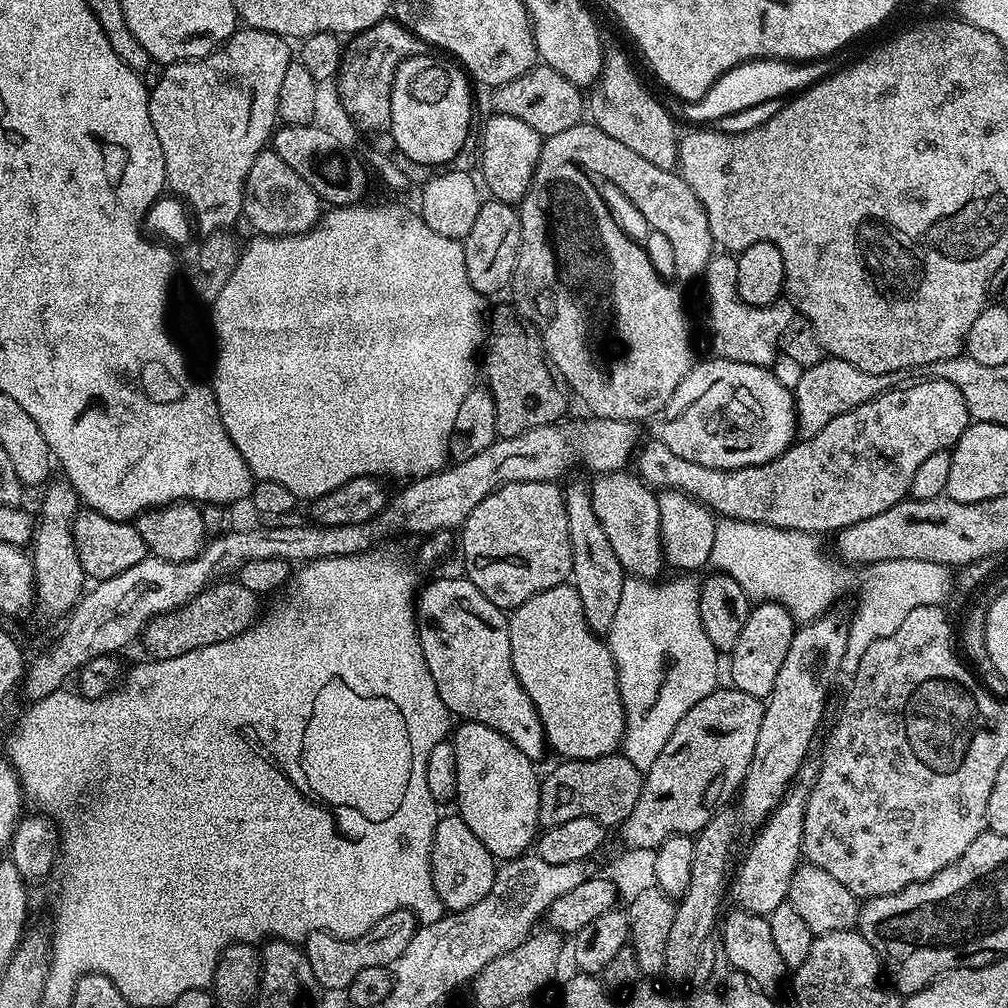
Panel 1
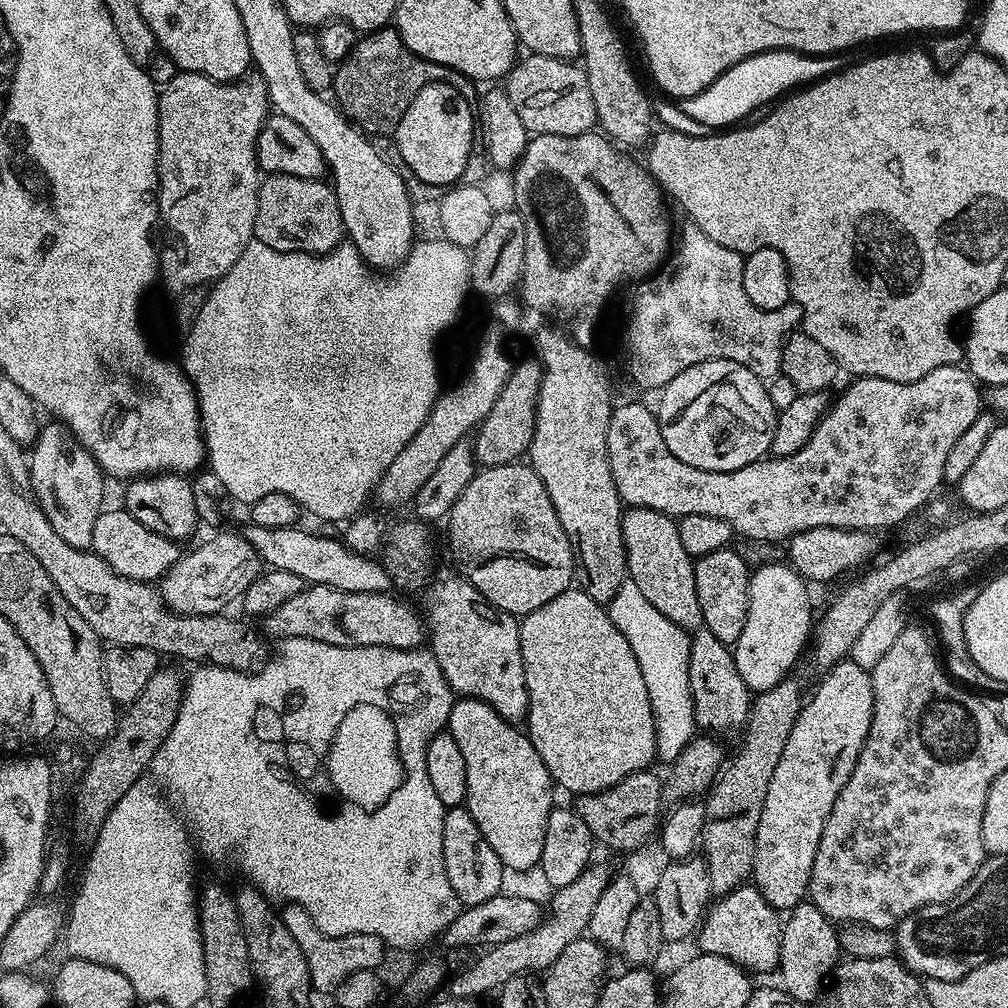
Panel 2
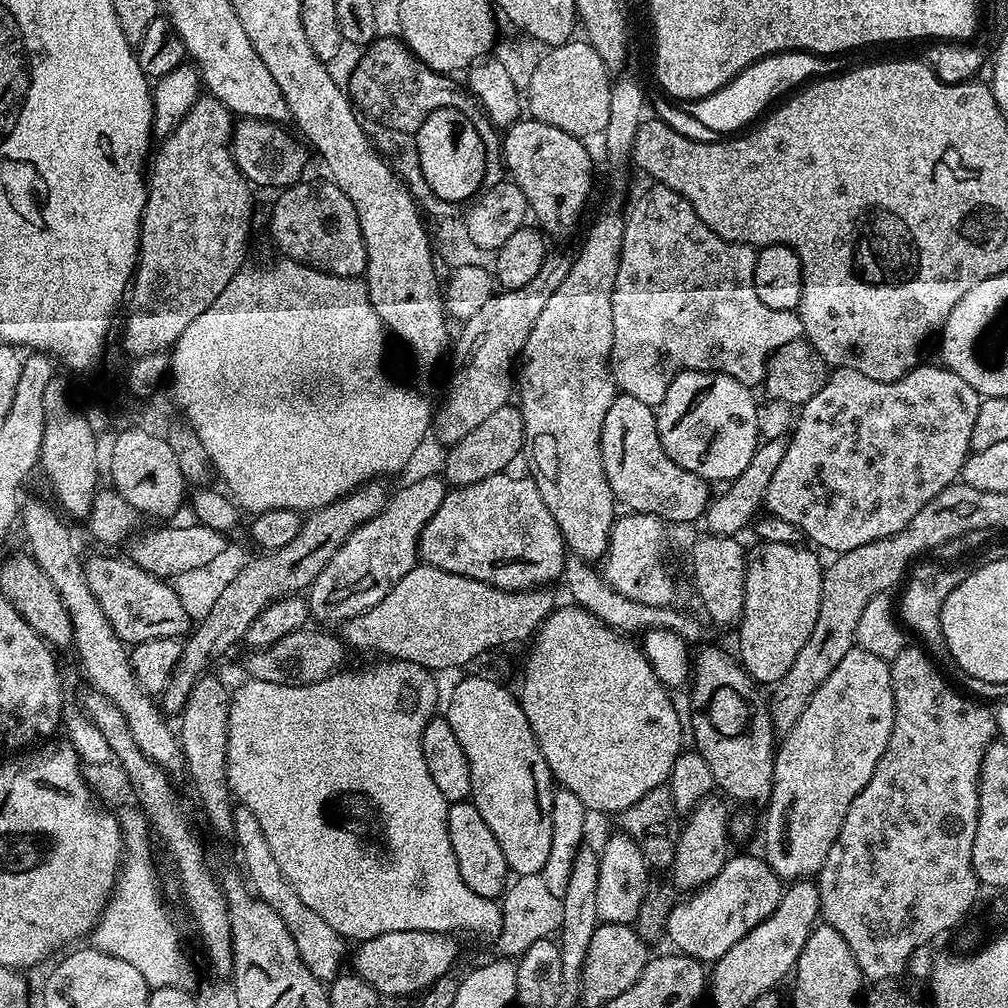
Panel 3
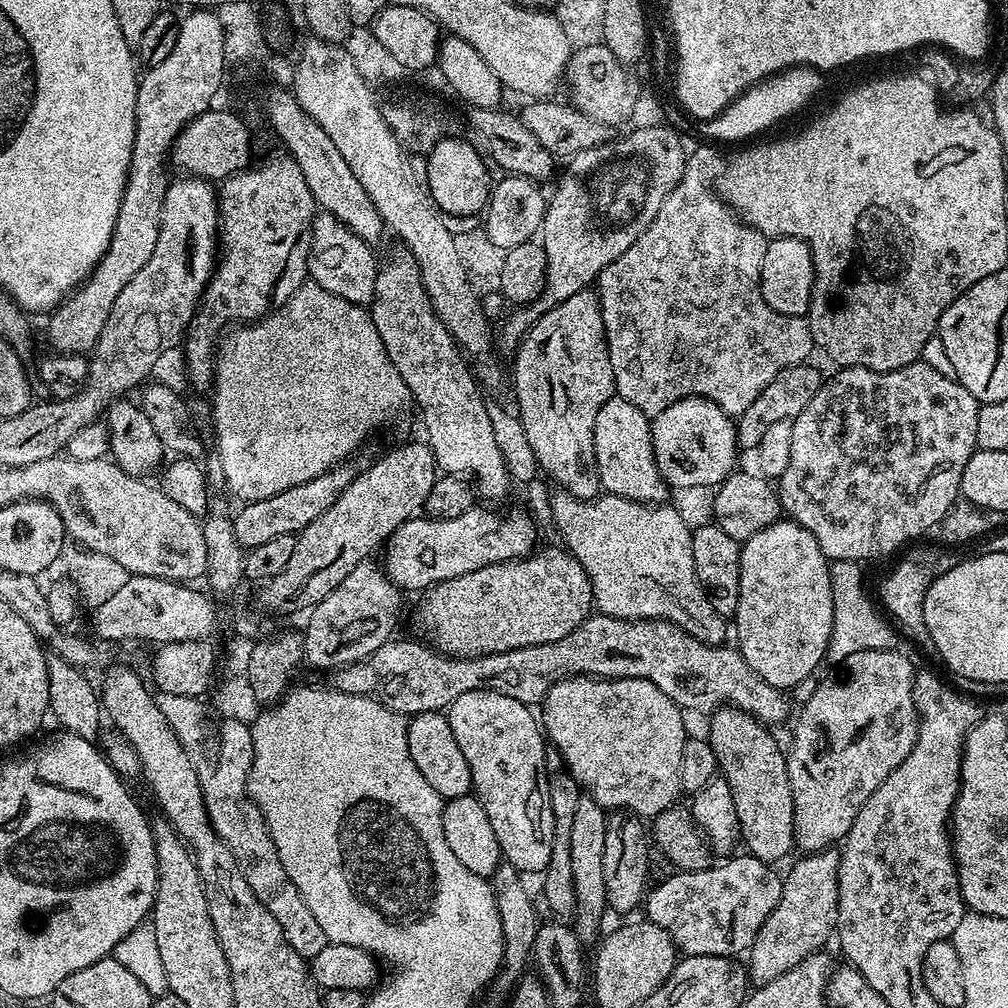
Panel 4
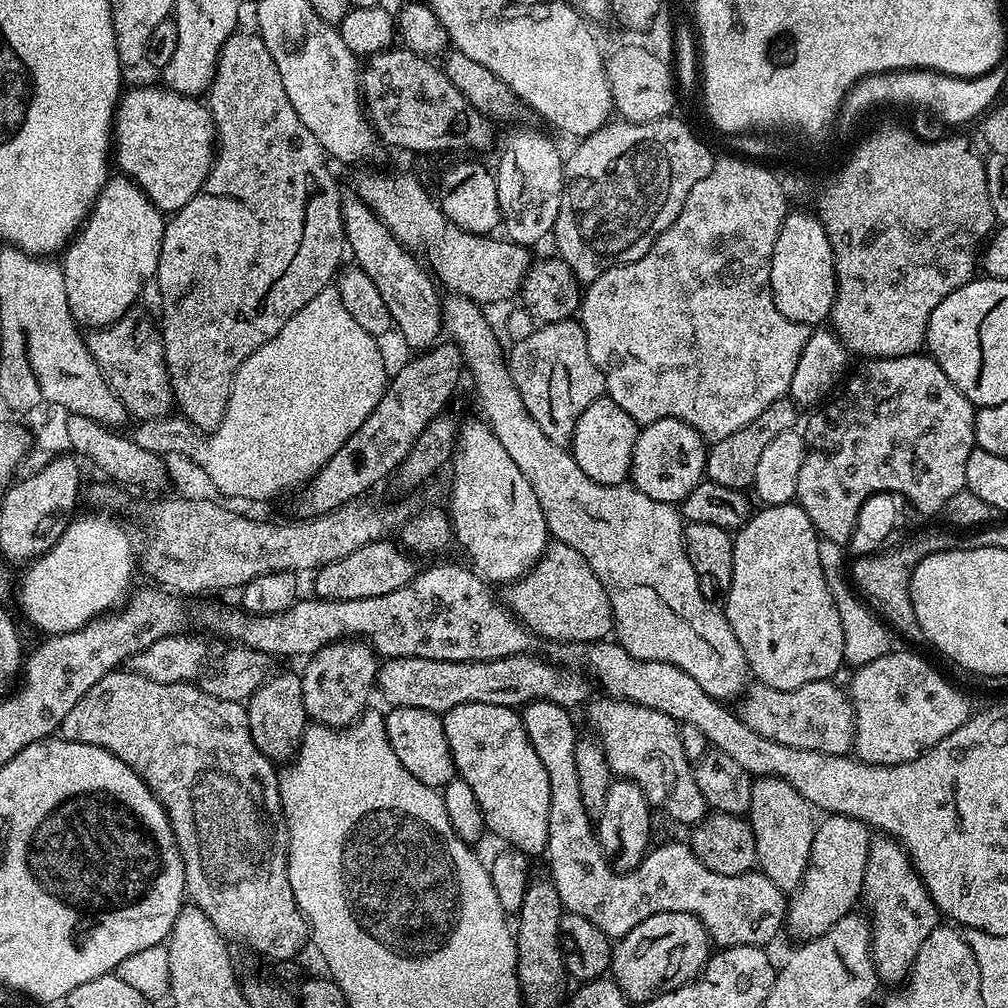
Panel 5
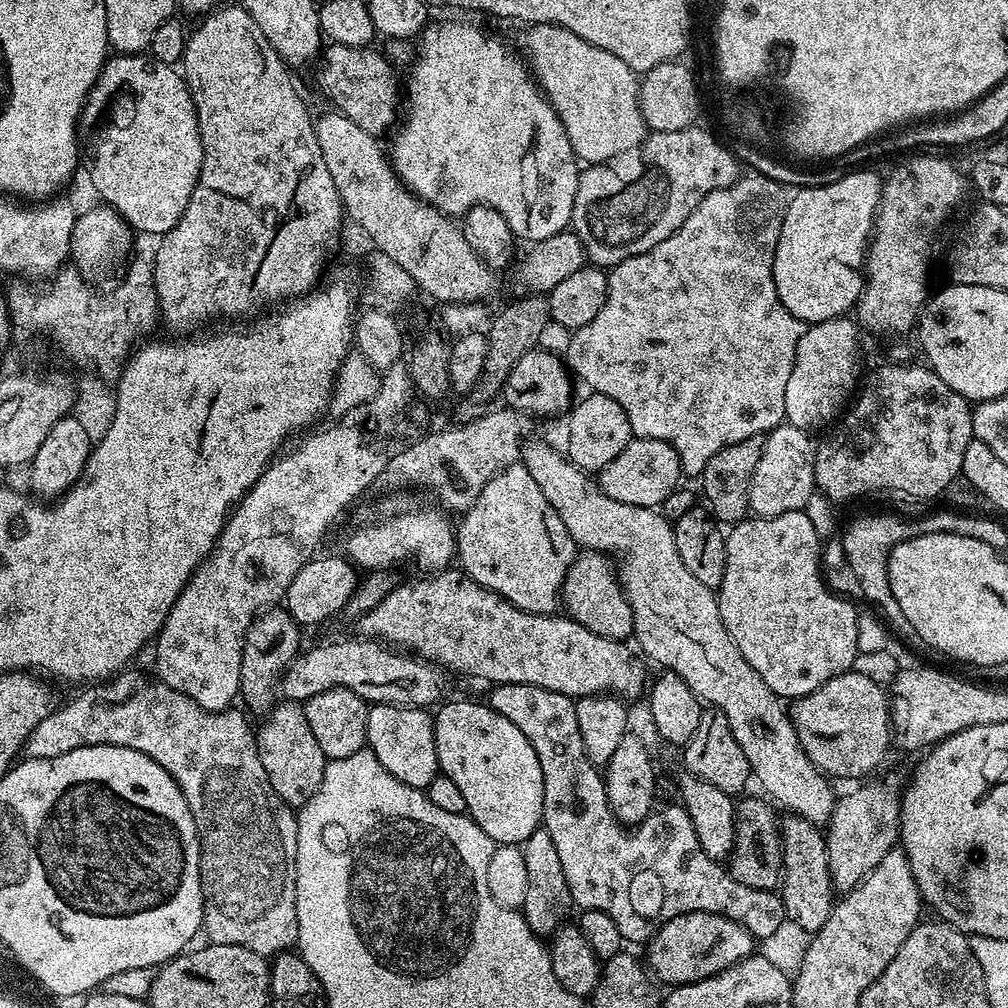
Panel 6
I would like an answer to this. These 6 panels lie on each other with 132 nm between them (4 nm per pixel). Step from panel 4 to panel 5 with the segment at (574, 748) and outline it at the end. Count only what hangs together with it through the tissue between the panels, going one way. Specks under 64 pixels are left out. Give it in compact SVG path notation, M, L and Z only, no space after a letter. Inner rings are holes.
M599 699L587 705L588 724L596 731L595 739L613 777L634 781L649 805L661 808L670 819L687 826L699 824L709 807L696 785L693 765L682 750L680 724L662 710L631 704L629 700Z

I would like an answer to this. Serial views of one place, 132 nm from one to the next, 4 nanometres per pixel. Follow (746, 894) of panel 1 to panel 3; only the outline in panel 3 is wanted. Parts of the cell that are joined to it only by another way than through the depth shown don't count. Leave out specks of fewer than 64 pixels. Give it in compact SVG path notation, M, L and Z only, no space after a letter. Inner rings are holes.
M854 647L838 666L834 666L834 674L818 686L810 698L810 706L802 710L802 718L794 722L776 749L772 793L768 796L764 824L762 820L762 856L781 881L795 882L819 873L826 862L826 854L830 854L830 846L834 846L834 838L838 838L838 830L842 830L850 802L854 802L862 786L870 782L870 774L874 774L874 766L890 742L890 730L894 730L894 689L889 661Z

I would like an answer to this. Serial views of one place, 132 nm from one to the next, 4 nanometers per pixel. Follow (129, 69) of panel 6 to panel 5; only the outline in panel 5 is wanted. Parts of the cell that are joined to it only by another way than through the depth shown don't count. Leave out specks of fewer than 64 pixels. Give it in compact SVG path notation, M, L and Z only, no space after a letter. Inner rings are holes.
M163 86L157 88L132 88L123 93L120 98L120 103L116 106L116 115L112 125L112 138L114 141L114 164L116 164L121 173L129 176L131 180L136 182L136 185L141 188L144 193L151 198L152 205L165 214L176 212L182 206L186 206L186 202L190 202L190 198L194 198L194 194L198 194L198 190L206 182L206 178L212 169L212 162L216 159L216 127L212 121L211 114L208 113L207 103L201 102L199 99L191 96L184 96L181 92L169 92Z

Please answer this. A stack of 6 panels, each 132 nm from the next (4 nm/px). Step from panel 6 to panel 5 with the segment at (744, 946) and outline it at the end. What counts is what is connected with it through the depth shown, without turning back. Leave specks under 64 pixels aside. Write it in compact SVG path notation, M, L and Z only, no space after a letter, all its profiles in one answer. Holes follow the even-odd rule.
M659 912L615 941L610 976L629 1000L647 1002L696 979L713 948L706 926L693 912Z

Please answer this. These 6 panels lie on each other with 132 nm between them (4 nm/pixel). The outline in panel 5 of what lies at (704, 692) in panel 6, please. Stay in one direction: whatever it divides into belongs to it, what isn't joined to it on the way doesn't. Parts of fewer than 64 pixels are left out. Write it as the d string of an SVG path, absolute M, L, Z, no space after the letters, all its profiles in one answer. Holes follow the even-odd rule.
M448 294L442 300L443 327L447 335L448 332L452 335L449 337L464 356L467 375L472 375L472 384L476 387L476 396L484 411L483 419L494 438L502 442L506 454L510 454L518 470L522 470L526 482L534 486L534 495L538 498L538 506L542 506L549 537L555 543L574 546L574 550L578 550L578 554L590 562L590 570L598 574L598 582L602 582L610 598L615 639L631 656L678 666L678 670L686 670L686 674L690 674L690 678L694 678L694 682L698 682L698 686L702 686L702 690L706 690L706 694L715 700L735 701L750 680L746 654L742 654L742 646L738 646L738 638L734 638L734 630L730 630L730 622L724 617L723 611L702 594L700 577L696 575L694 566L690 566L684 545L685 521L677 505L646 498L646 494L627 483L599 484L594 482L594 478L586 478L578 462L574 462L571 451L565 445L550 442L550 438L546 438L538 422L530 418L530 410L526 410L526 402L522 402L518 386L514 386L514 378L506 363L505 349L500 349L500 340L491 322L484 317L484 312L481 305L465 296Z

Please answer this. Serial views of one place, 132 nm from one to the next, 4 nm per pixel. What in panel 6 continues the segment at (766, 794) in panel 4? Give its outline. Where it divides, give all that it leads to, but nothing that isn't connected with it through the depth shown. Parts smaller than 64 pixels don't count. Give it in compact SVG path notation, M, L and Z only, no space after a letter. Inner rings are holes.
M788 814L779 821L780 841L782 842L782 862L784 874L780 877L778 895L784 903L784 915L814 934L830 918L834 903L834 889L830 862L826 854L825 833L806 818Z

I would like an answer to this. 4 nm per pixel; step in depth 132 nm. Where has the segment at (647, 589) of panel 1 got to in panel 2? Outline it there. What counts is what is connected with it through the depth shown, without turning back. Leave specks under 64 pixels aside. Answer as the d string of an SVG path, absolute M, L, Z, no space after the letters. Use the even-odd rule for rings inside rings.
M625 579L624 584L618 586L618 594L614 594L606 607L614 626L618 626L626 642L630 642L630 650L634 650L634 658L646 681L646 694L650 694L650 710L654 714L656 760L676 760L698 732L690 694L689 633L674 626L670 618L658 614L658 610L650 606L646 598L642 598L642 590L638 590L638 586L634 586L630 579Z

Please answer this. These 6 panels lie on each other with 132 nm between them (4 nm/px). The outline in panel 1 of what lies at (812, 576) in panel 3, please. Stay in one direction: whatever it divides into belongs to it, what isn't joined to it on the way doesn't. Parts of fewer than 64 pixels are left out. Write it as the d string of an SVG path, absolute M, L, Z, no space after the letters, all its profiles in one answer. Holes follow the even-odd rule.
M760 602L749 611L746 626L742 626L742 635L738 637L738 646L730 653L732 660L731 687L742 694L766 698L774 690L778 670L790 650L790 638L796 633L798 624L781 604Z

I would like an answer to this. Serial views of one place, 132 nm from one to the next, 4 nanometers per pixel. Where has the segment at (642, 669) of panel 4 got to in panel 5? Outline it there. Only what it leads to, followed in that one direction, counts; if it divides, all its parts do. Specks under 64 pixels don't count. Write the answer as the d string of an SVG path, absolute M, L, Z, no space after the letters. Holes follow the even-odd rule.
M536 655L507 656L482 662L442 662L434 658L385 659L378 668L378 692L384 695L385 705L393 708L414 706L418 710L441 714L454 710L454 706L474 702L519 709L535 700L549 700L572 710L575 704L583 705L589 699L590 680L583 671L575 672L572 666L559 668ZM832 680L806 682L806 686L794 690L778 690L752 682L745 687L739 704L740 720L746 722L750 730L762 734L762 738L782 742L782 746L798 746L802 750L843 756L856 739L856 711L852 709L847 691Z

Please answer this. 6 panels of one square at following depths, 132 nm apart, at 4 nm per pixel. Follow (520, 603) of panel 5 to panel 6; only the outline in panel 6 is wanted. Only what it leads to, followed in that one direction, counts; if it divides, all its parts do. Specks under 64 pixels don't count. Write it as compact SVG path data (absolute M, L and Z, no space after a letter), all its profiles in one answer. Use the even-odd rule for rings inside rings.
M584 550L577 555L564 579L562 608L572 619L586 626L586 630L602 638L624 642L632 636L632 611L608 560L609 557L603 552Z

